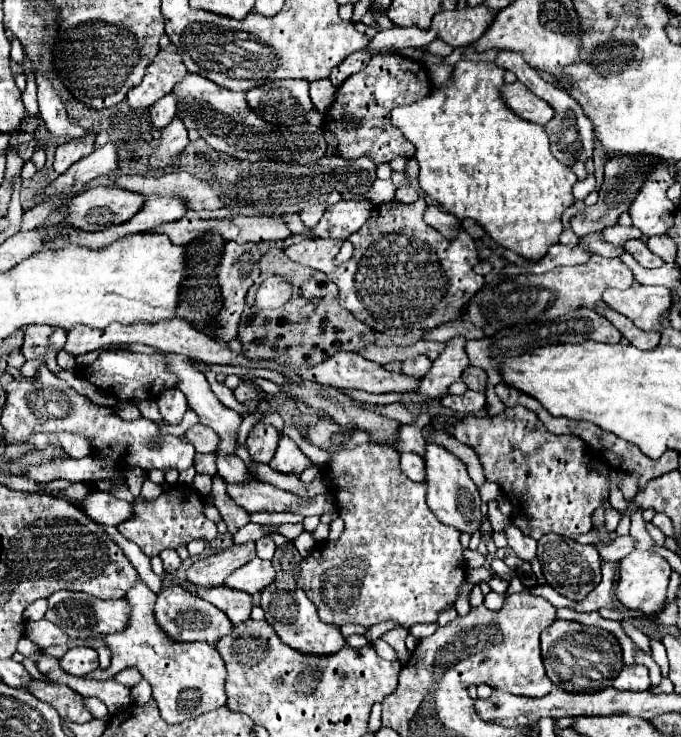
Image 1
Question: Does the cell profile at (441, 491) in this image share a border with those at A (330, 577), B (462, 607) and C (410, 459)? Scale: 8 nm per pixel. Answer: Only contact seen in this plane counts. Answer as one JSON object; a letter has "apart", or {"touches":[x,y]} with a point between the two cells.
{"A":{"touches":[435,515]},"B":"apart","C":{"touches":[425,468]}}

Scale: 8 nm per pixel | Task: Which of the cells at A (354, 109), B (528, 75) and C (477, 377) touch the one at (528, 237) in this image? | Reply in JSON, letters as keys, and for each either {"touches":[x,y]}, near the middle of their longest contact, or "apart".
{"A":{"touches":[399,128]},"B":{"touches":[552,152]},"C":"apart"}

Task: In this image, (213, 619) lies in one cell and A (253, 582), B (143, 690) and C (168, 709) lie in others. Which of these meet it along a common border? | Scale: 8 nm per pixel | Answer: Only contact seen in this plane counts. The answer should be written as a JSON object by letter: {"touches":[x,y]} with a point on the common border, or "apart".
{"A":"apart","B":"apart","C":{"touches":[171,636]}}

